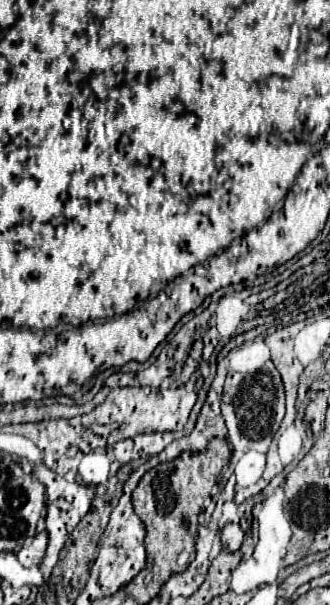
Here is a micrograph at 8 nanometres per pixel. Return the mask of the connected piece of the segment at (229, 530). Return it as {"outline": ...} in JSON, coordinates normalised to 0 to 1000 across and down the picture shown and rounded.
{"outline":[[[694,864],[670,874],[670,898],[682,911],[718,911],[730,904],[730,894],[736,894],[736,878],[724,868]]]}

